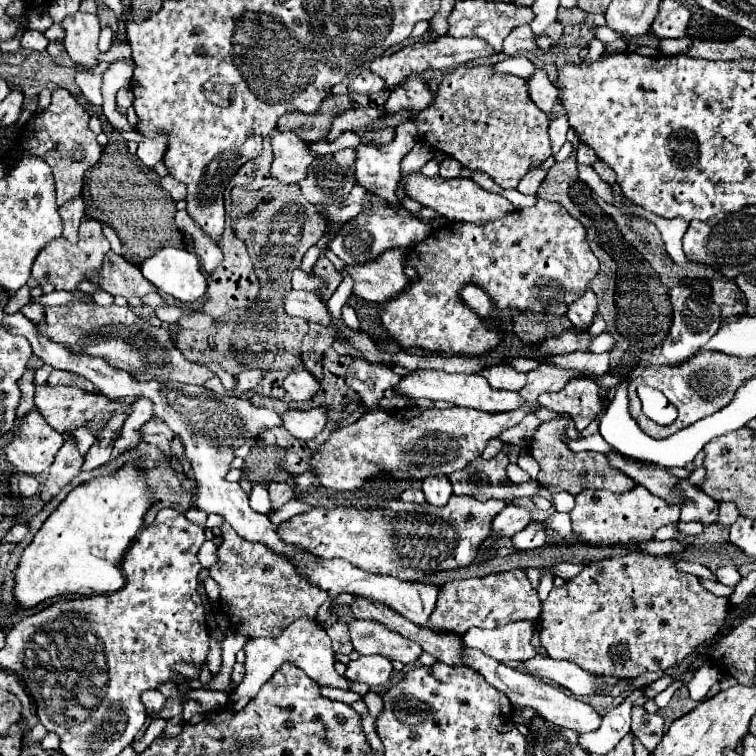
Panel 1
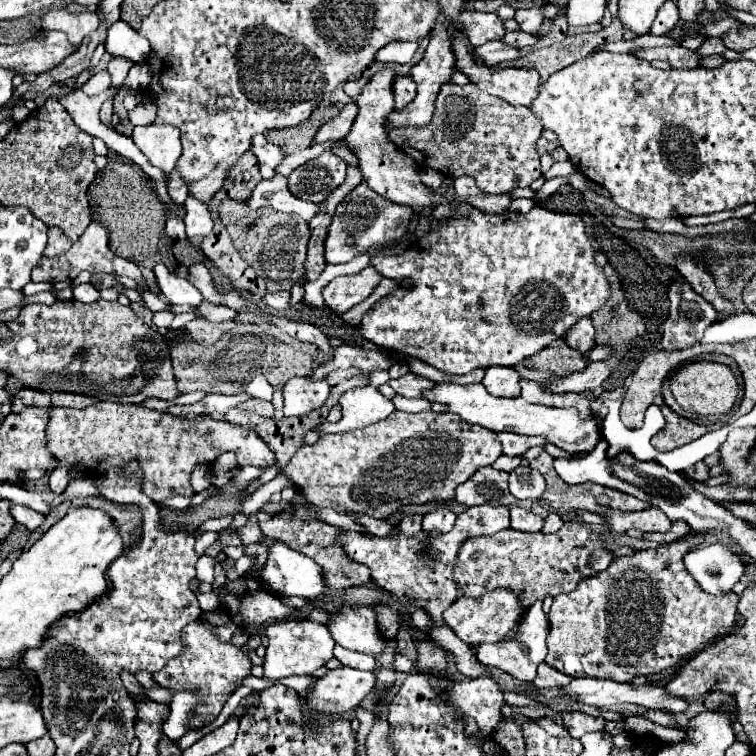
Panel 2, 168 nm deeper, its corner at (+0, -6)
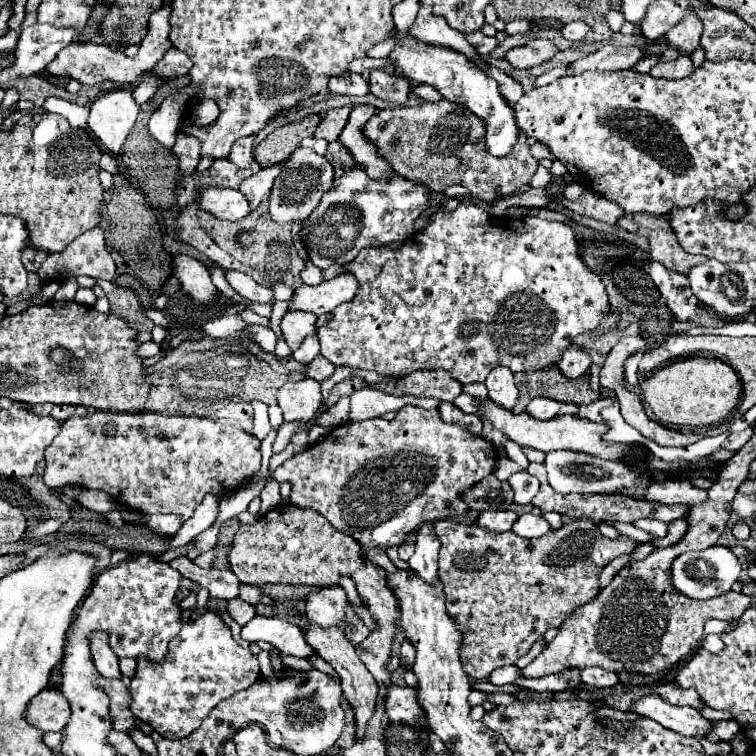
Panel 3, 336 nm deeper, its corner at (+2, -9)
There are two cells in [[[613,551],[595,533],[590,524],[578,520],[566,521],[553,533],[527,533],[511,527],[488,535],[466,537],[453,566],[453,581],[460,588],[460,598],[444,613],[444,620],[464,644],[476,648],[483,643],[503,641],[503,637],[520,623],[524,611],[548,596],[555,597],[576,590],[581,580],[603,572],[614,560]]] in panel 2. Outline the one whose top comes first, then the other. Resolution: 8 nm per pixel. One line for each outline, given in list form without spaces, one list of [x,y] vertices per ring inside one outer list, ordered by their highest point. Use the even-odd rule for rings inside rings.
[[[578,520],[566,521],[553,533],[543,531],[527,533],[512,530],[511,527],[488,535],[466,537],[453,566],[453,581],[460,588],[462,596],[480,598],[492,590],[510,590],[521,601],[521,608],[526,611],[538,601],[543,602],[548,596],[555,597],[576,590],[581,580],[603,572],[614,560],[613,551],[604,543],[602,536],[595,533],[590,524]]]
[[[492,590],[473,599],[460,595],[460,598],[451,604],[444,613],[444,620],[451,627],[452,632],[463,640],[464,644],[476,648],[483,643],[496,643],[503,641],[503,637],[510,632],[524,615],[524,609],[521,608],[521,601],[510,590]]]

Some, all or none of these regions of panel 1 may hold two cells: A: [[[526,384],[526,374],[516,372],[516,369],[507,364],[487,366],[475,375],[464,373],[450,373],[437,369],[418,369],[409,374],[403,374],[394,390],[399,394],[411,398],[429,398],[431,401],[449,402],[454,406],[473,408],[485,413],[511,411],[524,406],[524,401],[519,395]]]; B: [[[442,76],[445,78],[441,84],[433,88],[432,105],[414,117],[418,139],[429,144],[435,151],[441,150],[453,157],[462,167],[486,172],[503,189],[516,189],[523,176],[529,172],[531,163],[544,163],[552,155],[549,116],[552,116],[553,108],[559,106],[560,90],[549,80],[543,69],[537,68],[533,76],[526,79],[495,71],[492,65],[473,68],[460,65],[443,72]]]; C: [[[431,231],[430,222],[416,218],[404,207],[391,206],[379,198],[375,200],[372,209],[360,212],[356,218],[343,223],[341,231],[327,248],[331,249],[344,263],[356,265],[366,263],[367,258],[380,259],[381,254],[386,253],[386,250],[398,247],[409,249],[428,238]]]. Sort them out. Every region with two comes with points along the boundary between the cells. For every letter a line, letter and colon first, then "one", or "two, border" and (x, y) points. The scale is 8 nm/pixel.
A: two, border (479, 374), (495, 389), (518, 391)
B: two, border (528, 79), (529, 97), (548, 116)
C: one

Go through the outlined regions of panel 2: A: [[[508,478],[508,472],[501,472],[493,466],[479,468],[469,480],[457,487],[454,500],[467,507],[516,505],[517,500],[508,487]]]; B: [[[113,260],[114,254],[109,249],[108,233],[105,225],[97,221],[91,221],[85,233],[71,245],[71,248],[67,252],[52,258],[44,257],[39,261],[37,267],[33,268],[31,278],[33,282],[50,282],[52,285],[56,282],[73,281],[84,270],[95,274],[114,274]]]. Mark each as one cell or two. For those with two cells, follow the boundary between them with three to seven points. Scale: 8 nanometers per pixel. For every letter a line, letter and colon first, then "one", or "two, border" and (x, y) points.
A: one
B: one

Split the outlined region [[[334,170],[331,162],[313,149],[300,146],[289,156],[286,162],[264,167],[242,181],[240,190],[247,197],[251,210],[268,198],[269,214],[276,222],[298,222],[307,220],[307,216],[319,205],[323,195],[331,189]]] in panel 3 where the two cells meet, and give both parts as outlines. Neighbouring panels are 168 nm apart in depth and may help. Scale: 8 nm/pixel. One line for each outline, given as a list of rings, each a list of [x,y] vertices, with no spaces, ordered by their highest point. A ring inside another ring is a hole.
[[[300,146],[289,156],[281,174],[275,178],[268,196],[269,214],[276,222],[298,222],[307,220],[307,216],[319,205],[323,195],[331,189],[334,170],[331,162],[313,149]]]
[[[284,163],[264,167],[258,173],[252,174],[242,181],[240,190],[247,197],[251,210],[268,198],[275,178],[281,174]]]

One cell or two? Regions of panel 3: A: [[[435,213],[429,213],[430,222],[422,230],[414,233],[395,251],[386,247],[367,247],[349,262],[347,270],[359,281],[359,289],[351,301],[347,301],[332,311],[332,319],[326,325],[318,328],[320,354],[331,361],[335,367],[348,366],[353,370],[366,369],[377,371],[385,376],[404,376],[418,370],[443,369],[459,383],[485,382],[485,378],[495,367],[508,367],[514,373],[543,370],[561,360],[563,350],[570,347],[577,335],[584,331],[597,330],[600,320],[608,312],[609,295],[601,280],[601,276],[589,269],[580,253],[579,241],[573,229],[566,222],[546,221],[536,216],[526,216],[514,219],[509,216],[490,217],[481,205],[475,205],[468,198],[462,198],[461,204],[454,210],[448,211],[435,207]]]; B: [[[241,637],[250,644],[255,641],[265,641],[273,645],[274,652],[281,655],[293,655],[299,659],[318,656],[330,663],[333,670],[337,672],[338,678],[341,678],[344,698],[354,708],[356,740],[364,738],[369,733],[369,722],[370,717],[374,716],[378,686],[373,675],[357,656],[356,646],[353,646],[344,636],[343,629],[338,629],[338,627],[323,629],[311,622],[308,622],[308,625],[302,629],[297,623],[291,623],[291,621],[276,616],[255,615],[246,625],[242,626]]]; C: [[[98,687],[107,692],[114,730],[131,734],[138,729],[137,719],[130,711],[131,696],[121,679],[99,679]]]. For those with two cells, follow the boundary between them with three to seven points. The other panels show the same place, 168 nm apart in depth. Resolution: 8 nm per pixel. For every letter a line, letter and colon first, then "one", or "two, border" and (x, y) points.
A: one
B: two, border (304, 629), (304, 637), (317, 655)
C: one

